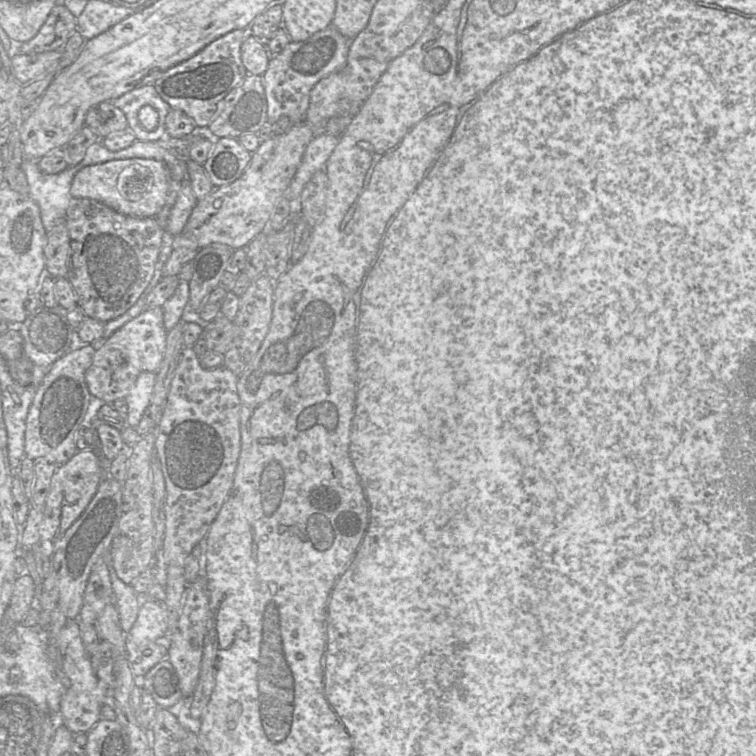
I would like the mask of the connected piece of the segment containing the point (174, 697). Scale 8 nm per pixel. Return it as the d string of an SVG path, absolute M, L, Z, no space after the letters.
M163 659L140 679L143 692L149 693L160 708L170 708L184 697L175 668L169 659Z

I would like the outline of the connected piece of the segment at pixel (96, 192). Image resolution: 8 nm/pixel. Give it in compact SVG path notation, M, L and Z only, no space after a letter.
M118 159L92 164L79 170L72 181L73 198L88 198L110 207L126 216L155 217L163 208L170 184L170 171L166 164L155 159Z

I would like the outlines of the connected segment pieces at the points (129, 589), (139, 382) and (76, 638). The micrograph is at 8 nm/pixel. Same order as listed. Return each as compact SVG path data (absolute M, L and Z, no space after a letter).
M112 563L107 566L112 582L114 604L119 613L122 629L128 633L138 618L142 597L136 593L131 584L126 584L118 578Z
M144 371L136 379L125 400L128 405L126 424L135 428L150 404L150 399L156 382L156 373Z
M68 620L65 627L58 635L58 647L63 659L63 671L70 680L70 687L65 690L60 702L60 715L62 724L73 734L88 733L101 719L101 708L106 703L106 698L111 695L111 687L101 682L93 671L91 656L85 650L82 636L81 624L77 620Z

